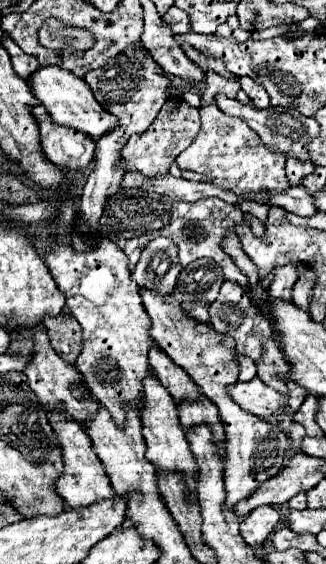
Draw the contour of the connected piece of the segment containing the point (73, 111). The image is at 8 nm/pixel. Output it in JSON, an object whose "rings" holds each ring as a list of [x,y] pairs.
{"rings":[[[40,67],[40,71],[32,75],[32,91],[36,99],[40,99],[40,103],[46,107],[46,111],[52,115],[54,123],[80,129],[88,133],[92,139],[100,139],[114,127],[118,127],[118,119],[104,111],[100,103],[94,99],[90,87],[82,79],[76,79],[76,75],[72,75],[70,71],[60,71],[60,67]]]}

